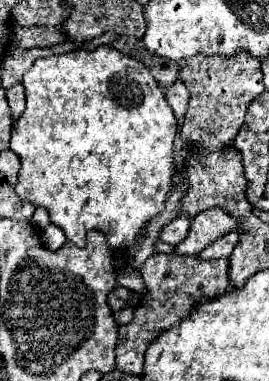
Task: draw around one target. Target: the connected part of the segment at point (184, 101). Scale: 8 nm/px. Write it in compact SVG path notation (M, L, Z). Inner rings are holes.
M176 79L176 83L172 87L164 89L164 95L166 95L178 123L182 123L184 121L184 111L188 109L188 99L190 99L188 89L184 87L184 83L180 83L180 79Z

